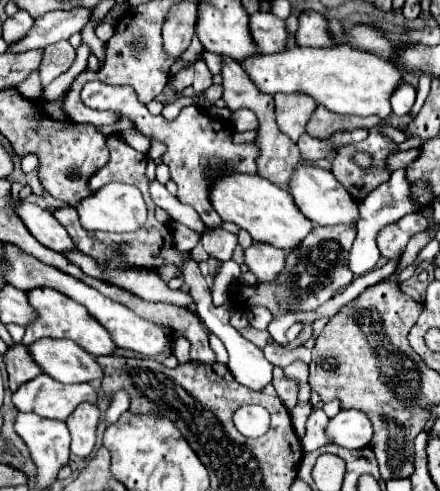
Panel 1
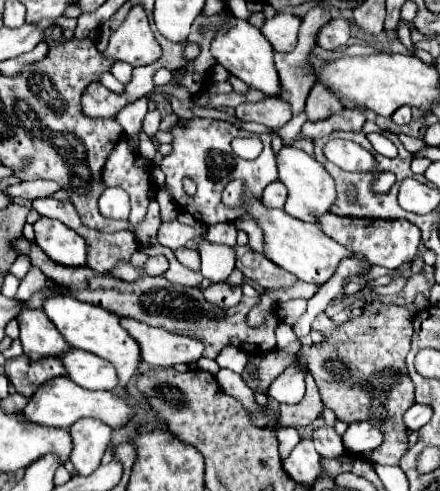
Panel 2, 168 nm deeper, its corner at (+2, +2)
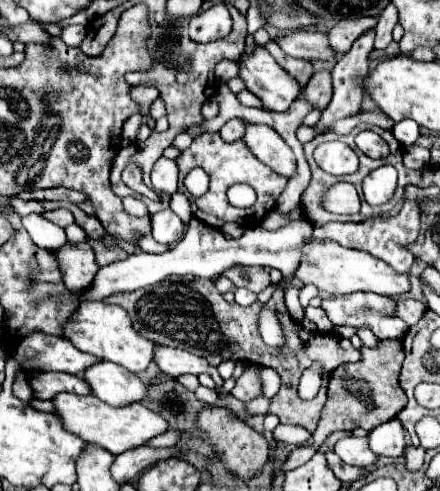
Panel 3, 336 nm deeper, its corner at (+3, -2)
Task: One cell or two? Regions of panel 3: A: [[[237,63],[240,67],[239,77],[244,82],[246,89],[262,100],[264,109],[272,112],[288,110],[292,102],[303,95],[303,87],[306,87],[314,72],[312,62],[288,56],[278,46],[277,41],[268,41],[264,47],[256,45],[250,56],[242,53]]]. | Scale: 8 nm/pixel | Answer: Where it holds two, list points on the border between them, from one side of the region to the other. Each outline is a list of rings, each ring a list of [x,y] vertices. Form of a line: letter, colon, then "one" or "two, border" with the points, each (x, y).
A: two, border (265, 47), (271, 57), (303, 86)

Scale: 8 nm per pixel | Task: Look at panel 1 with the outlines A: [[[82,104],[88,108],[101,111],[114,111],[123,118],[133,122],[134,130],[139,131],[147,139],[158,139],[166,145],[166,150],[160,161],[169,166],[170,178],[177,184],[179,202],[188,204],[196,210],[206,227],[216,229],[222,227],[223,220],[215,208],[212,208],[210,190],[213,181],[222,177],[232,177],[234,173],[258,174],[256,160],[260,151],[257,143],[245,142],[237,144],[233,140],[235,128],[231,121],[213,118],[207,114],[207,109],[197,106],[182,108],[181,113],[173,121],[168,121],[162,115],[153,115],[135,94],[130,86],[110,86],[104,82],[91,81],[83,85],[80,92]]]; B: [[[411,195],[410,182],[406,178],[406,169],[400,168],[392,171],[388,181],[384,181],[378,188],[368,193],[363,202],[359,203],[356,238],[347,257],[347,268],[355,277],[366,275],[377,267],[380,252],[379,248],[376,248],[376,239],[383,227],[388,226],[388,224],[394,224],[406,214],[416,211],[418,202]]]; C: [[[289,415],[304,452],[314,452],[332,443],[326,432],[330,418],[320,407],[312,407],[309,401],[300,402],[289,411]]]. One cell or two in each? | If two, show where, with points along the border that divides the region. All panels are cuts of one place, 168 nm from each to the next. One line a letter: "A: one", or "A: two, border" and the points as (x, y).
A: one
B: one
C: two, border (312, 407), (306, 419), (304, 434), (299, 438)

